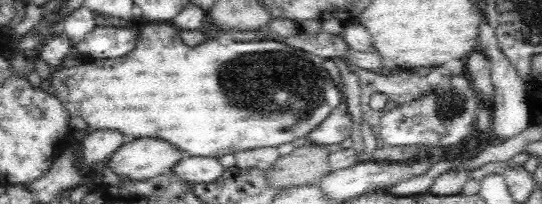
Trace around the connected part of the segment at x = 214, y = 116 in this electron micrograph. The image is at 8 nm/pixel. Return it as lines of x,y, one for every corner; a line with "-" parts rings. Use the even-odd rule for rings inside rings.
169,22
148,23
141,27
139,35
140,42
129,53
123,57
113,59
95,59
95,62
87,62
80,67
71,67
65,69
62,67
53,68
50,79
51,90
57,99
61,102
63,109
68,113
68,117
81,117
83,121
87,121
92,131
116,131
129,137
129,139
141,139
150,137
151,139
160,139
181,153
185,153
185,157
213,157
218,158
222,155
234,154
237,151
245,151
246,149
255,149
256,147
279,147
283,143
289,143
298,137
306,137
321,125
321,122
335,109
340,102
341,91
339,91
329,72
323,68
323,58
305,53
301,49
287,45
283,41
275,39
261,39
258,42
235,42
231,45
219,45
217,41
207,41
195,49
185,47
176,29

